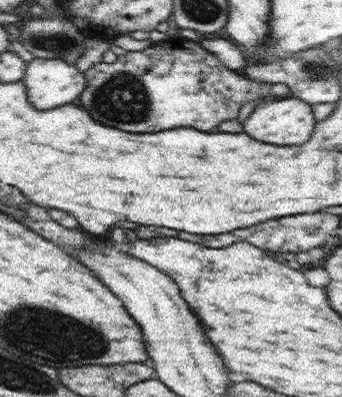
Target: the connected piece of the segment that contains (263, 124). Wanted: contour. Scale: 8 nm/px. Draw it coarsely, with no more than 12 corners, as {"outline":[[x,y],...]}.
{"outline":[[293,96],[262,102],[244,132],[270,144],[304,144],[312,105]]}

